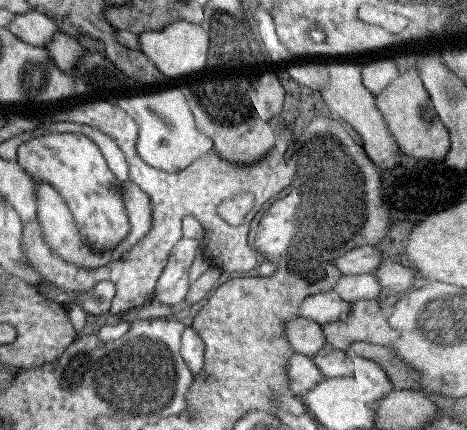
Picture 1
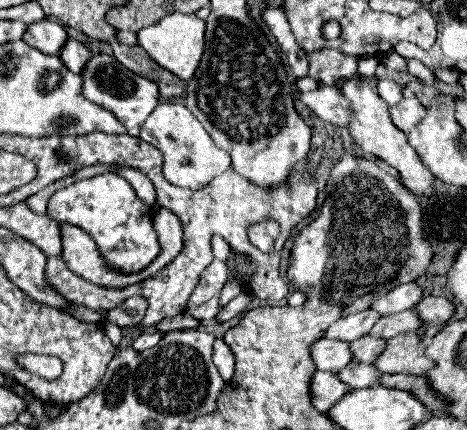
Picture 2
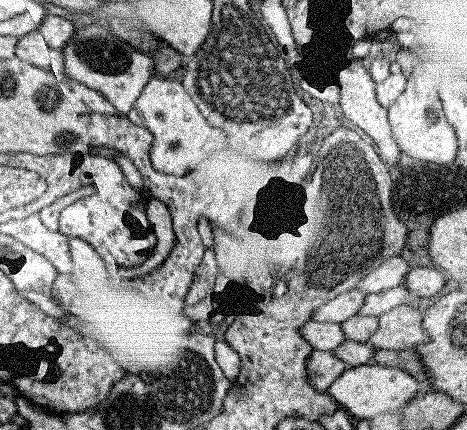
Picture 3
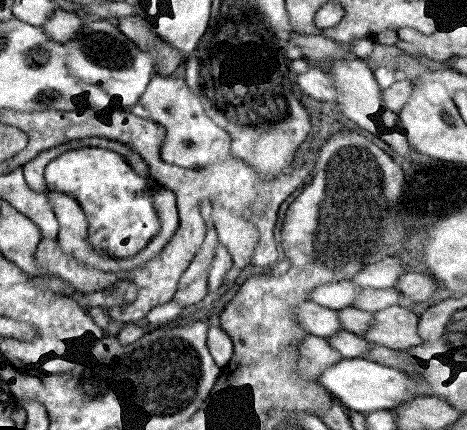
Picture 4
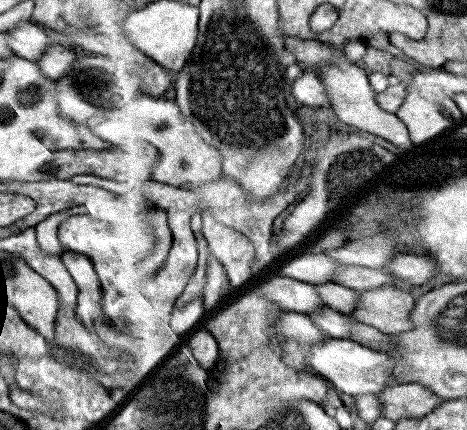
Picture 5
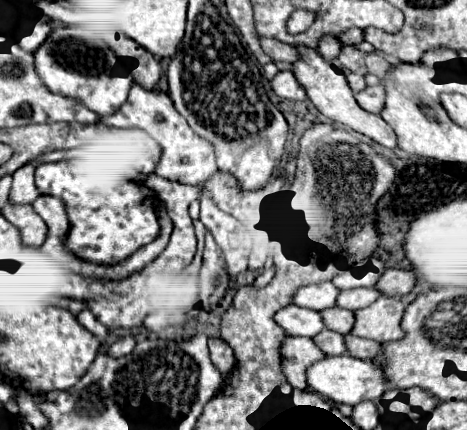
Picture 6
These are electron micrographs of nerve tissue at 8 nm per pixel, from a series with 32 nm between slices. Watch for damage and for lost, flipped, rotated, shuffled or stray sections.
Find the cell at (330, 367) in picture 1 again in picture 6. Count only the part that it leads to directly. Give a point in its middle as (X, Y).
(332, 344)

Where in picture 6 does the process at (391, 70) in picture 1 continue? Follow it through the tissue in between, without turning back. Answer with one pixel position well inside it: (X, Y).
(372, 101)

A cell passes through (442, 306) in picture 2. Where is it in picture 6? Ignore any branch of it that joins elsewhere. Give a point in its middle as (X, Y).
(400, 282)

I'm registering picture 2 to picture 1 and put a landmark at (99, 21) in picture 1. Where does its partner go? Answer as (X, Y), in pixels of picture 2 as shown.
(105, 26)

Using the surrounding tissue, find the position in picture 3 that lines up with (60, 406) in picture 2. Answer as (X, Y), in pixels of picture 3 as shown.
(55, 411)

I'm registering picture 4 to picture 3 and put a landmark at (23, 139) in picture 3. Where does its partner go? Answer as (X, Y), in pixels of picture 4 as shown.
(6, 93)

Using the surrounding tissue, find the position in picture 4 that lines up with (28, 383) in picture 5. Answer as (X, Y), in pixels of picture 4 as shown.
(0, 308)

